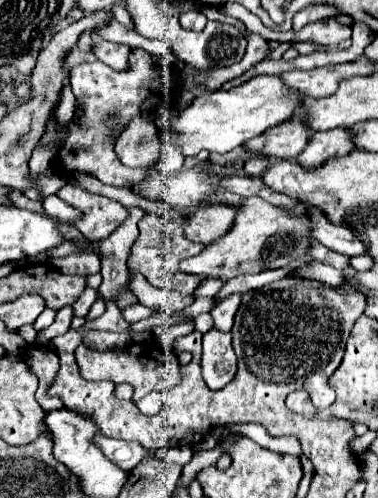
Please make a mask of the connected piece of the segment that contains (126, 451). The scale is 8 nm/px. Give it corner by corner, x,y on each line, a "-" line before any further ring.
96,434
96,438
92,438
92,442
96,446
100,446
102,454
112,456
112,462
122,468
124,472
130,472
136,464
142,462
142,458
148,456
148,450
144,450
140,444
136,442
124,442
124,440
112,440
108,436

